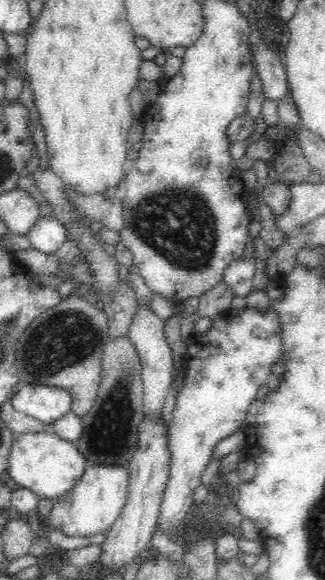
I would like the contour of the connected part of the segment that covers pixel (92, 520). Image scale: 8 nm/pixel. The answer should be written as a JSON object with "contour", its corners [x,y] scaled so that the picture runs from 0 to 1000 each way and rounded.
{"contour":[[[265,802],[246,828],[215,841],[203,857],[166,862],[148,890],[151,902],[206,926],[286,926],[326,919],[375,886],[397,843],[397,809],[375,802]]]}

